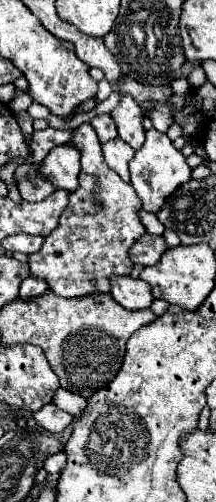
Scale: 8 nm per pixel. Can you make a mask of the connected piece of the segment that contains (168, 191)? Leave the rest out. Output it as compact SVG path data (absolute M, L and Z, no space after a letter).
M155 129L147 131L147 139L143 147L135 153L133 161L129 163L129 171L131 171L131 185L141 197L143 209L147 213L157 213L167 201L167 197L173 195L175 189L179 189L183 183L191 179L191 167L185 163L183 153L173 147L173 143L165 133L159 133Z

